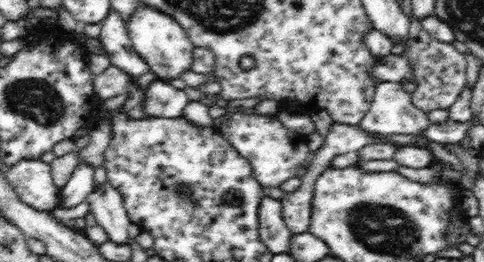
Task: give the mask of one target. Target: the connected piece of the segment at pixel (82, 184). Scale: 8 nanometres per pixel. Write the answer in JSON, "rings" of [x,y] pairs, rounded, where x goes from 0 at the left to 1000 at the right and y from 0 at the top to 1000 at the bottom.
{"rings":[[[161,622],[140,698],[124,725],[124,775],[120,786],[147,794],[178,771],[178,752],[190,737],[196,695],[196,645],[180,622]]]}

